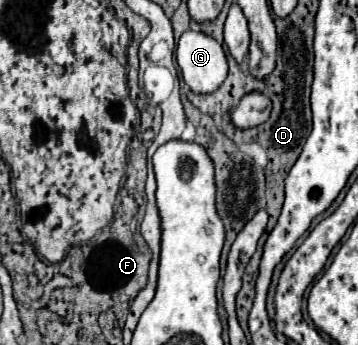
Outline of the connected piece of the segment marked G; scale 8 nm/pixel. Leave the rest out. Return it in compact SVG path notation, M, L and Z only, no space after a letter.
M186 31L176 43L176 63L184 83L198 95L216 91L226 75L228 63L222 45L200 31Z

